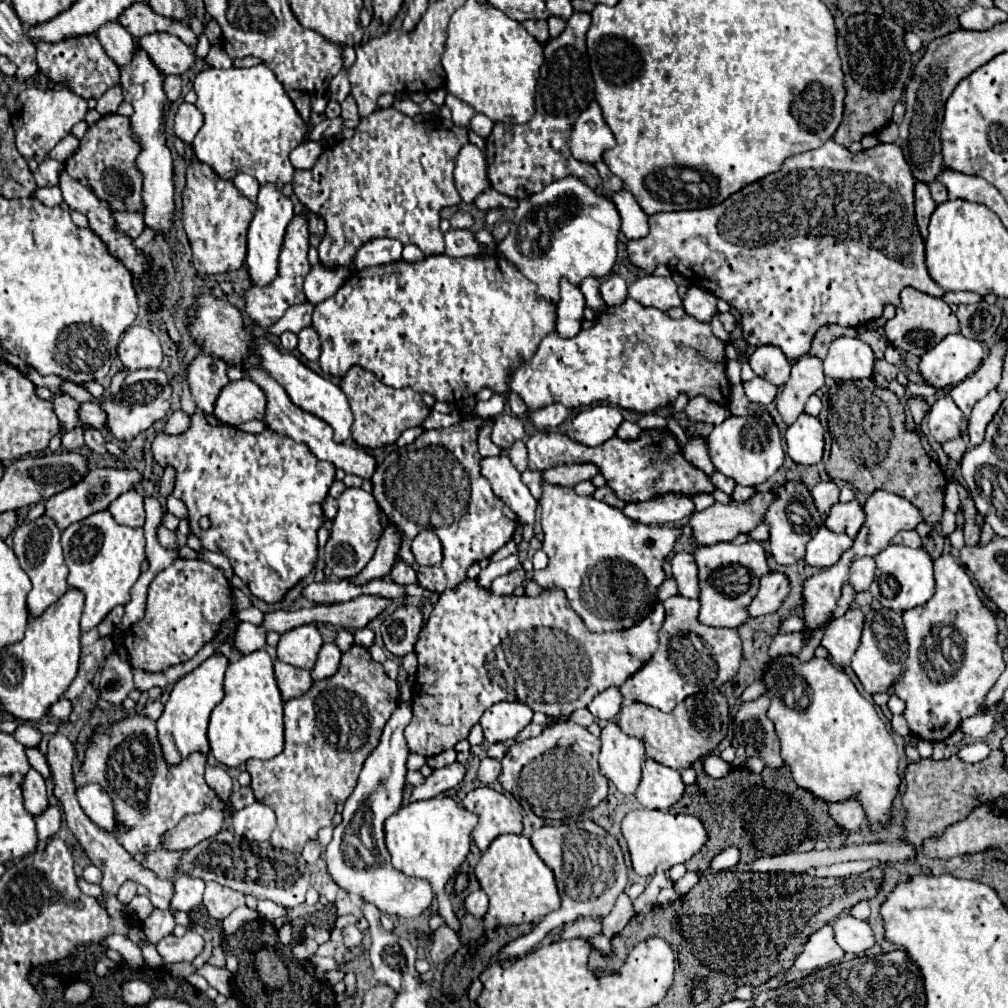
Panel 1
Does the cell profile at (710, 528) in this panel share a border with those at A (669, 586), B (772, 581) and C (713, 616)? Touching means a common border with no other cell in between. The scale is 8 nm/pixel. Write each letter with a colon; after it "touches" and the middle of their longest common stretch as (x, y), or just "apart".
A: apart
B: apart
C: touches (715, 543)

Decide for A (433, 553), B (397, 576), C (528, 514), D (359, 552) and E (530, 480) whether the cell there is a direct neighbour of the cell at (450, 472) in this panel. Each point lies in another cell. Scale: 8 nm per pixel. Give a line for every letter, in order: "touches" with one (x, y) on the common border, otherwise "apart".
A: touches (440, 547)
B: touches (411, 566)
C: touches (496, 494)
D: touches (375, 500)
E: apart

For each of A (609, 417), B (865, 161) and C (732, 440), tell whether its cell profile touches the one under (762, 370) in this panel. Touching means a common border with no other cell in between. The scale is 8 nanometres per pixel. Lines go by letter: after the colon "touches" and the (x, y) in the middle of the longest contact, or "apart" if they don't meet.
A: apart
B: touches (780, 350)
C: apart

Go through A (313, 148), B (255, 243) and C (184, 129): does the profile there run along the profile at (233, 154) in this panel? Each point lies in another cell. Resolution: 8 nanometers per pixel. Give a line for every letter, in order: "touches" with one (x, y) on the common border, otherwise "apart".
A: touches (292, 150)
B: touches (271, 183)
C: touches (201, 125)

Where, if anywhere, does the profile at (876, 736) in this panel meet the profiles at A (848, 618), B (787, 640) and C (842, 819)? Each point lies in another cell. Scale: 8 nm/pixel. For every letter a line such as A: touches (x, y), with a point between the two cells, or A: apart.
A: touches (835, 663)
B: touches (783, 655)
C: touches (849, 798)

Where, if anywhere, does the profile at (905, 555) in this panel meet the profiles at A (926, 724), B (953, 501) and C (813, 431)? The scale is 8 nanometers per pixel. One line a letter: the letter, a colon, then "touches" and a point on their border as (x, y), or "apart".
A: touches (930, 596)
B: apart
C: apart

